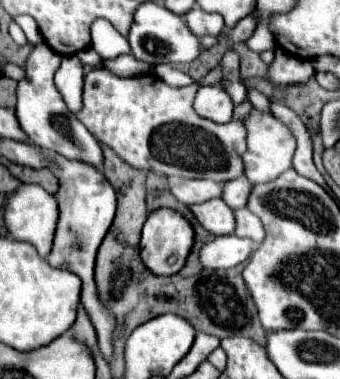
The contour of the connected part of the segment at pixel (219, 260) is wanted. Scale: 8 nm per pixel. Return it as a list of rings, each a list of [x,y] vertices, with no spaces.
[[[222,235],[206,243],[200,251],[200,263],[206,269],[230,269],[254,253],[256,245],[250,239],[236,235]]]

